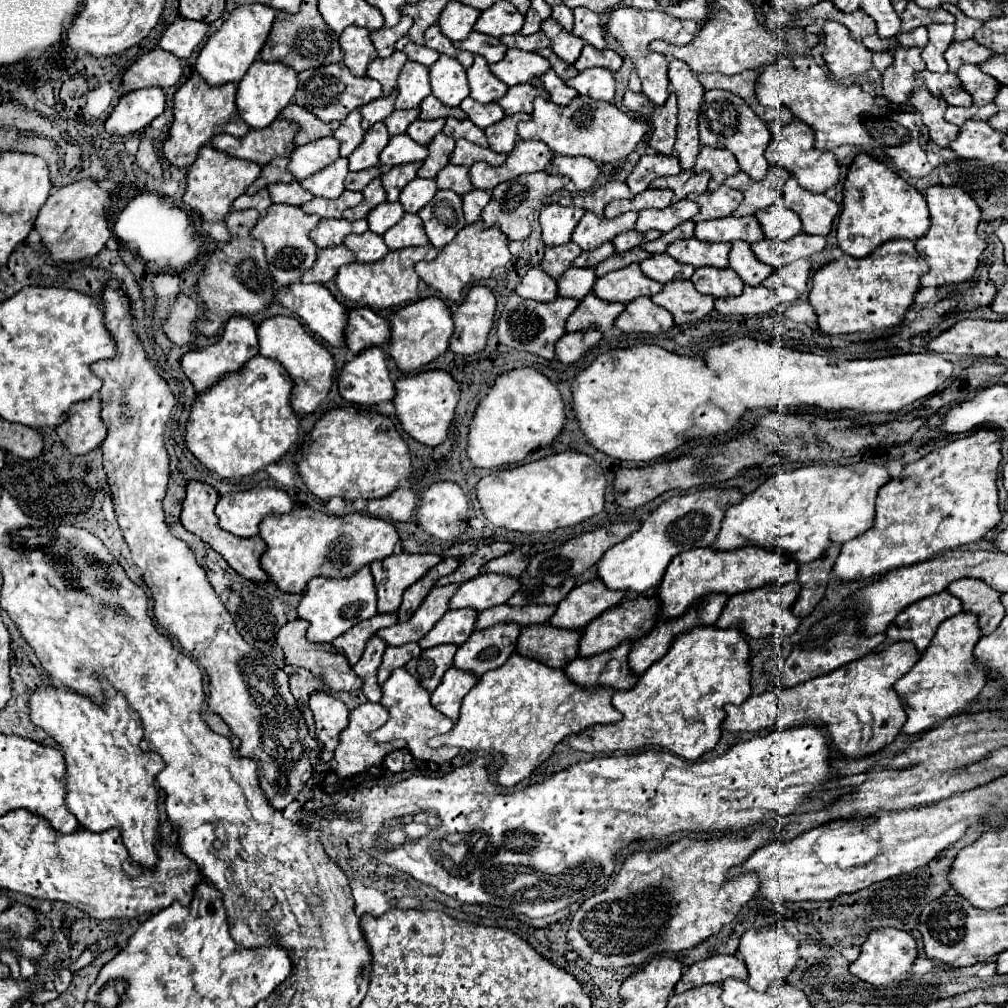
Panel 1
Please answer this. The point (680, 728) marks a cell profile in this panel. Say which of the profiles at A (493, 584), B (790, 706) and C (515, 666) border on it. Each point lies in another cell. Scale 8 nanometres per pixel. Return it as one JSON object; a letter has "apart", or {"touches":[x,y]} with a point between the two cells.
{"A":"apart","B":{"touches":[725,710]},"C":{"touches":[599,723]}}

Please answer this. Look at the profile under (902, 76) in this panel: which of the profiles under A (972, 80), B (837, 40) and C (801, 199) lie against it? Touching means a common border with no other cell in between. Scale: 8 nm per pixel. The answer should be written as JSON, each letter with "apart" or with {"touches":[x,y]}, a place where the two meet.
{"A":"apart","B":{"touches":[889,65]},"C":"apart"}

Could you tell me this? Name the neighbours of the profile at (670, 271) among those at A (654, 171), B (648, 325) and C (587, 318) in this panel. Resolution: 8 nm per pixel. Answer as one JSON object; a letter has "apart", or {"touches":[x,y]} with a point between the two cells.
{"A":"apart","B":"apart","C":"apart"}

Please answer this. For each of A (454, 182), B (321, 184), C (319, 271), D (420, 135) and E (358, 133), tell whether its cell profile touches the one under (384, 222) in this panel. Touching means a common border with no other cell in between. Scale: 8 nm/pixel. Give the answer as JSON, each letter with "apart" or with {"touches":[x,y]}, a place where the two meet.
{"A":"apart","B":"apart","C":"apart","D":"apart","E":"apart"}

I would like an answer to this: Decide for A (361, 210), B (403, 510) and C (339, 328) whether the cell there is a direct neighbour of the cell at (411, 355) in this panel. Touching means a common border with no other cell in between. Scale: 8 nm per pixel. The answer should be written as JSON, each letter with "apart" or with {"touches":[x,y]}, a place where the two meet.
{"A":"apart","B":"apart","C":"apart"}

